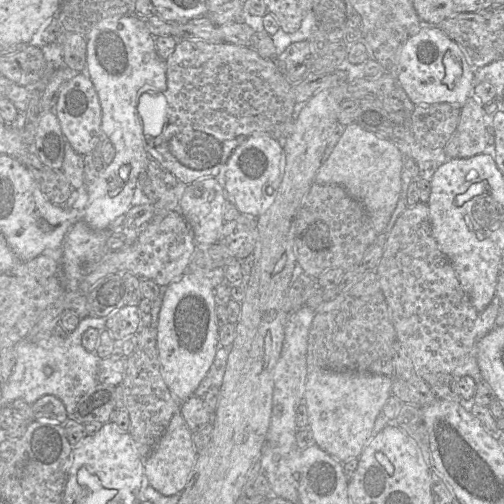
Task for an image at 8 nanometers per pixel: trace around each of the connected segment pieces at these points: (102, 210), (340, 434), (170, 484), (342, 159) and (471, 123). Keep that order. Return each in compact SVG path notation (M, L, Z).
M133 16L106 18L86 36L86 74L98 94L103 134L115 148L113 161L87 188L88 202L82 221L95 230L106 230L120 215L126 214L138 179L149 161L145 134L138 113L141 95L148 91L164 93L167 89L166 62L156 52L155 37Z
M341 370L308 371L304 404L309 417L309 430L314 444L318 445L338 462L359 457L372 438L375 420L392 395L392 376Z
M178 411L173 415L167 429L144 463L148 483L164 496L181 494L188 484L197 457L198 454L192 441L192 432L187 427L180 411Z
M356 122L349 124L332 151L329 158L322 163L315 176L315 183L337 184L358 200L365 208L377 234L385 231L395 210L401 192L401 173L403 171L404 155L396 144L389 139L381 139L374 133L364 130Z
M470 96L461 109L457 130L444 148L448 159L465 159L482 154L488 144L484 106Z

